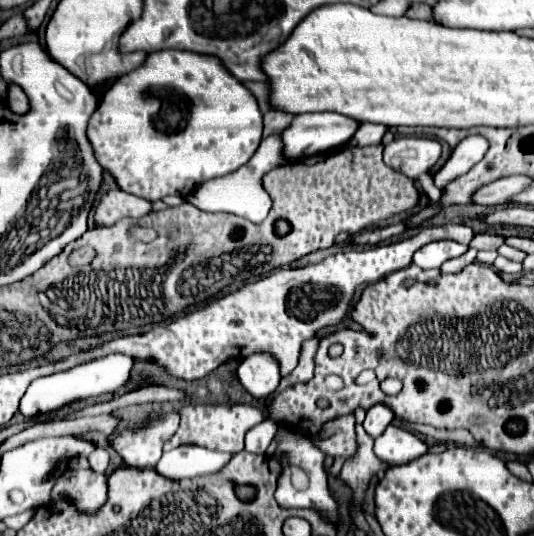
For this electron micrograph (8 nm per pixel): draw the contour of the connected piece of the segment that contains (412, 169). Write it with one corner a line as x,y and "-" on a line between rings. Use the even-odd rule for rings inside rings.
398,137
384,147
384,163
412,179
430,171
440,155
440,141
424,137

